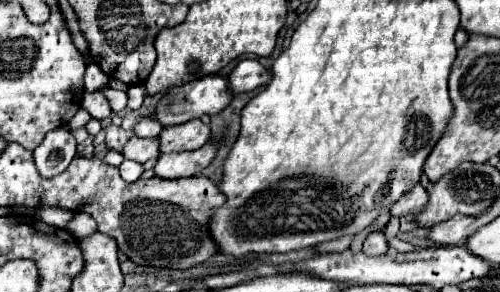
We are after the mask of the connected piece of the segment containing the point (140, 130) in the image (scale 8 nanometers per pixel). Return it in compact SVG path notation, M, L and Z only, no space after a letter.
M141 119L133 131L137 137L157 137L161 133L161 125L157 125L151 119Z

